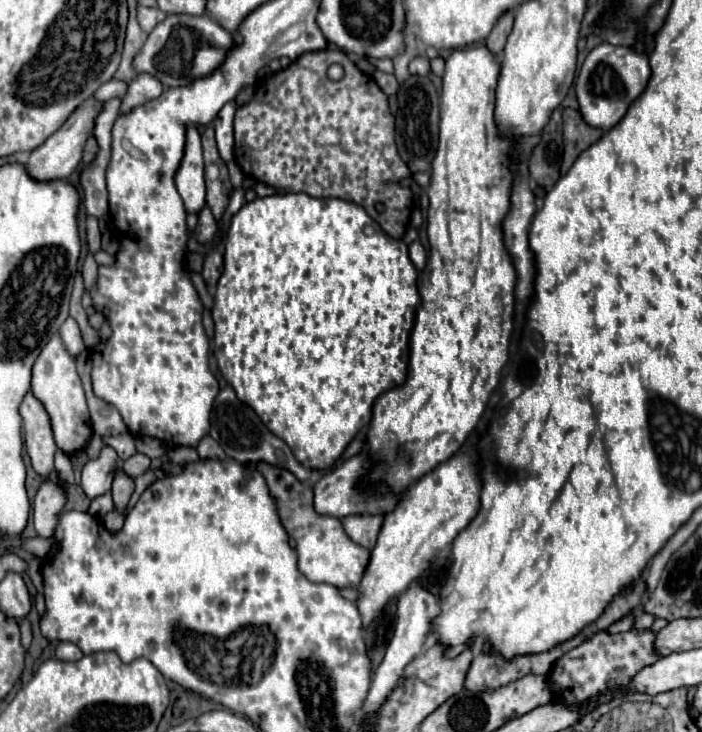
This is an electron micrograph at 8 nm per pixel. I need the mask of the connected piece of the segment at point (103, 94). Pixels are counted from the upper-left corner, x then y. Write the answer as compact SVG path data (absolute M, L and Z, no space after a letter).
M107 81L105 85L101 85L101 89L95 91L95 103L101 103L101 101L107 101L107 99L113 99L113 97L123 97L123 93L127 91L127 83L125 81Z

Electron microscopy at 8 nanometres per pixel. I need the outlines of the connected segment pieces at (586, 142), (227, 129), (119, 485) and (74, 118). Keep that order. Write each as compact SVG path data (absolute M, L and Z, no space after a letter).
M563 109L563 141L565 141L565 151L563 151L563 165L561 165L561 175L573 165L573 161L579 157L581 151L585 151L593 141L597 141L603 135L603 129L591 127L585 123L583 115L577 109Z
M229 101L217 115L213 127L217 133L217 147L221 153L223 161L231 161L233 159L233 117L235 117L235 109L237 103Z
M119 471L113 481L113 501L115 501L115 511L119 511L121 515L127 511L127 503L133 493L133 487L135 487L133 479L129 479L123 471Z
M93 99L85 101L83 105L79 105L77 111L71 113L71 117L65 121L65 125L61 129L57 129L37 149L31 151L31 155L29 155L29 159L25 163L25 171L29 173L31 179L41 181L41 183L67 179L77 169L77 165L81 161L81 149L85 145L85 137L89 137L91 129L93 129L93 117L97 115L97 109L101 109L101 105L95 105Z

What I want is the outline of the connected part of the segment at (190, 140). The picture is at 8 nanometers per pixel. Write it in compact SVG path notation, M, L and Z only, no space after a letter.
M187 127L187 143L181 167L175 177L175 185L183 197L189 213L199 213L205 205L205 177L203 177L203 151L197 127Z

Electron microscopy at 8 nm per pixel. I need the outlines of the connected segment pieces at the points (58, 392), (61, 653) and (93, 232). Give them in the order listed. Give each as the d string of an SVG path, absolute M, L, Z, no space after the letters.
M53 335L49 339L49 343L43 347L43 351L39 353L39 357L33 365L31 391L45 405L45 409L51 417L51 427L53 427L57 447L67 455L73 455L75 451L83 449L93 433L91 421L89 421L89 409L87 409L81 379L75 369L75 359L67 353L59 335Z
M61 641L55 649L55 659L59 659L59 661L79 661L81 657L83 657L81 649L69 641Z
M87 217L87 243L89 243L91 253L101 249L101 231L95 217Z

